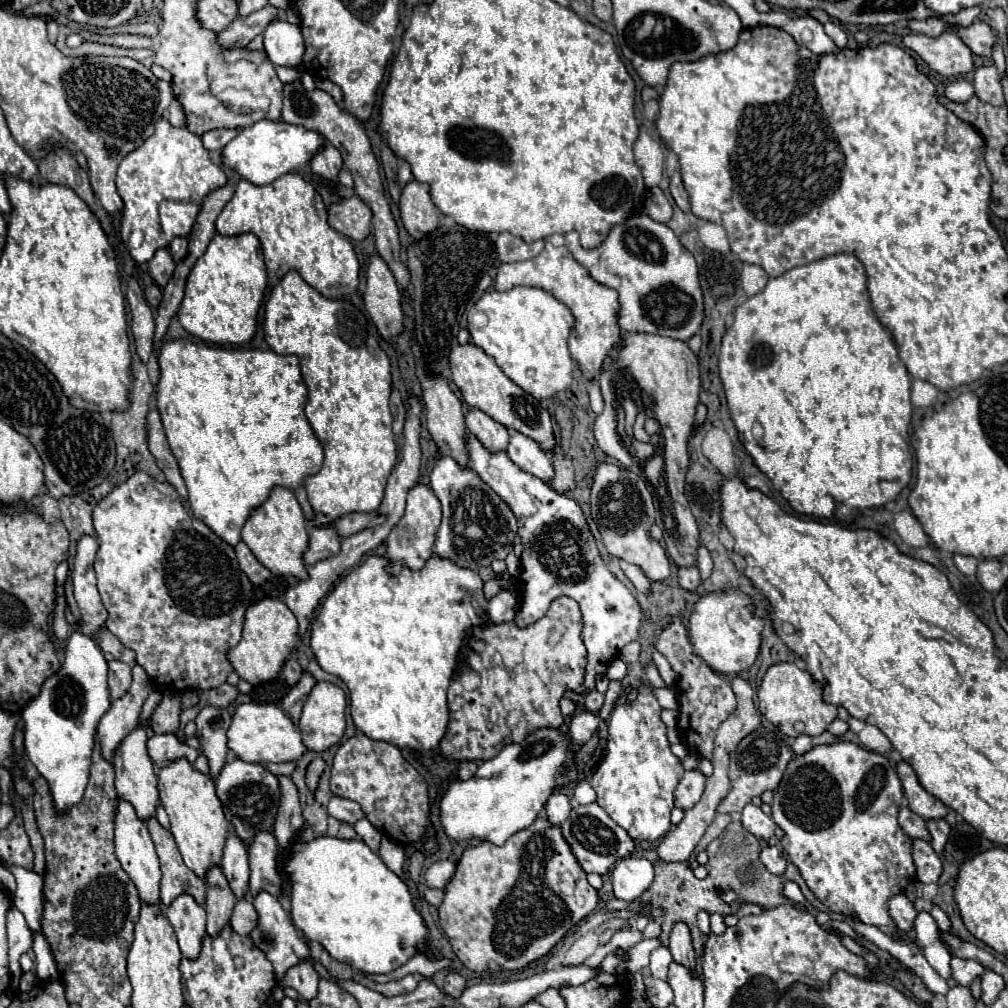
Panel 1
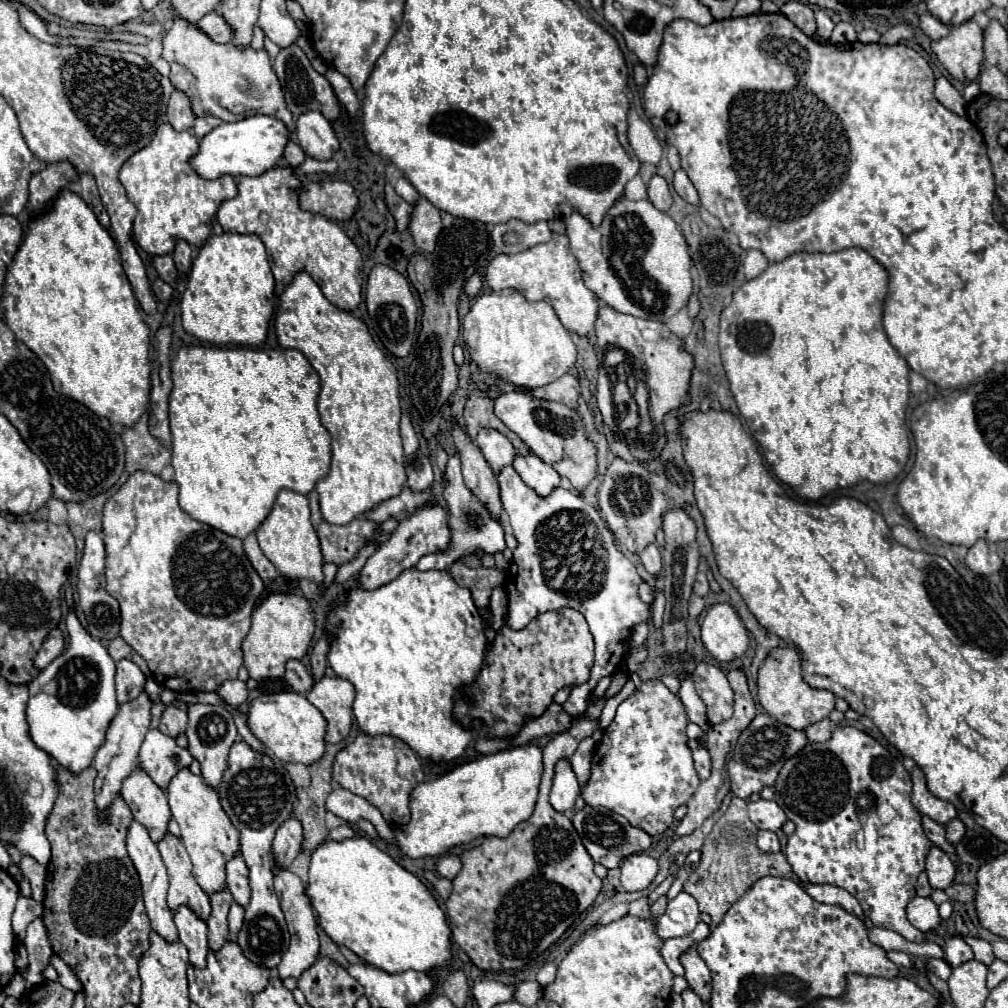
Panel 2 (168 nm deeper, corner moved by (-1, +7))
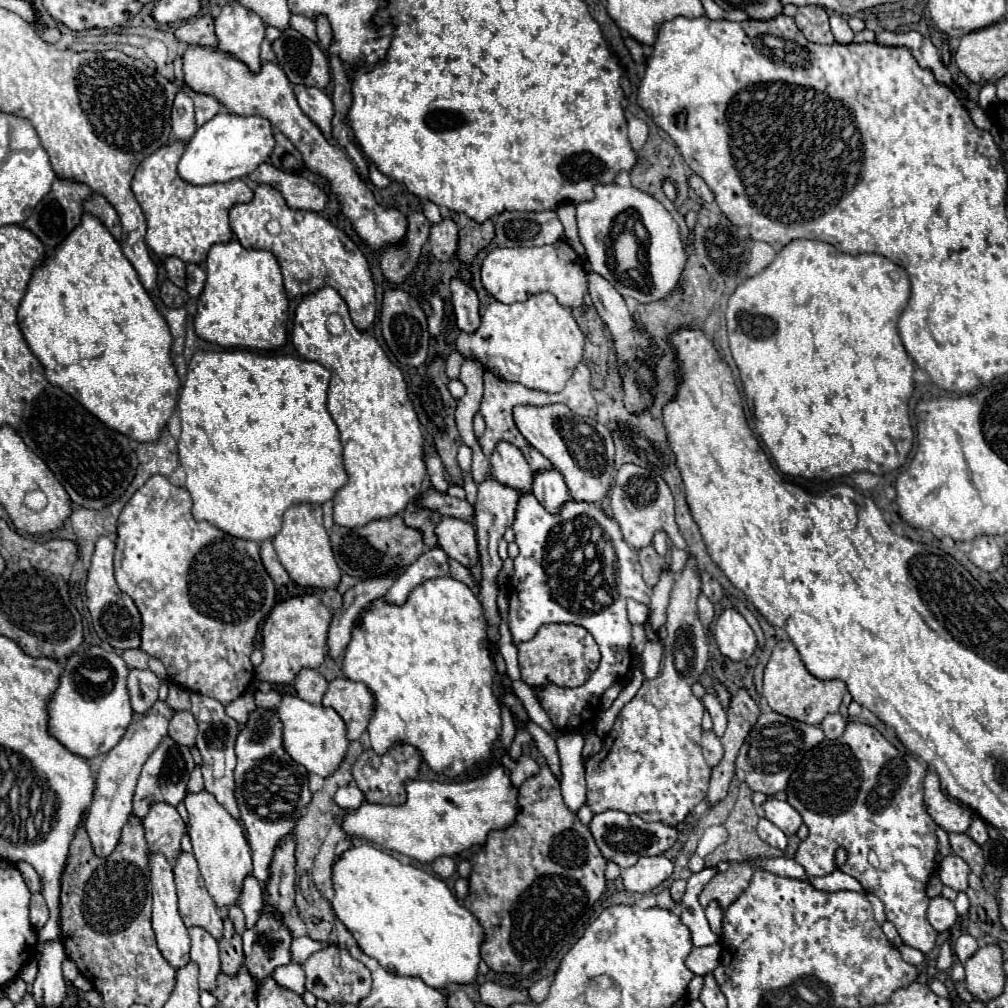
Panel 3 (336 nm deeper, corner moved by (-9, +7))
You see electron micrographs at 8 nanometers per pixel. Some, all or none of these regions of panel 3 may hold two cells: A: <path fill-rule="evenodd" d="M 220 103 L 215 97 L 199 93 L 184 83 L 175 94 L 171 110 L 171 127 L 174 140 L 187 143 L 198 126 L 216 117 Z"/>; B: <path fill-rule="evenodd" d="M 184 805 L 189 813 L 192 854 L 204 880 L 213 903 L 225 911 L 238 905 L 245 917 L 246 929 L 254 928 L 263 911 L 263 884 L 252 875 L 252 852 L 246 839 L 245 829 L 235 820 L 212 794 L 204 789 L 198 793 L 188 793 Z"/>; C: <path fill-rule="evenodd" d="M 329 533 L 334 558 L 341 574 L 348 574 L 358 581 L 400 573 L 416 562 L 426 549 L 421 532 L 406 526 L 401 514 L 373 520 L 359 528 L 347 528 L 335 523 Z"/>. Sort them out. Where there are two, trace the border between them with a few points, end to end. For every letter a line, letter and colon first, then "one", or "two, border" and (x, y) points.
A: two, border (180, 91), (183, 91), (193, 102), (194, 122), (197, 126)
B: two, border (251, 875), (241, 883), (240, 894), (237, 899), (238, 904)
C: one

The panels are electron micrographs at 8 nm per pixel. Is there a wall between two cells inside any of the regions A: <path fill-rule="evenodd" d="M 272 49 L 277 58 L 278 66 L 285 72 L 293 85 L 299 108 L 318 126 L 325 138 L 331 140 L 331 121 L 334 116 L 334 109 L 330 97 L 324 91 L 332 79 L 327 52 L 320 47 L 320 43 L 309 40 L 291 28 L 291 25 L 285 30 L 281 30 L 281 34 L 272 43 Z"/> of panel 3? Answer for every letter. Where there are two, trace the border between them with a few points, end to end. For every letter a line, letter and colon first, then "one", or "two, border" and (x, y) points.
A: two, border (293, 85), (305, 84), (323, 90)

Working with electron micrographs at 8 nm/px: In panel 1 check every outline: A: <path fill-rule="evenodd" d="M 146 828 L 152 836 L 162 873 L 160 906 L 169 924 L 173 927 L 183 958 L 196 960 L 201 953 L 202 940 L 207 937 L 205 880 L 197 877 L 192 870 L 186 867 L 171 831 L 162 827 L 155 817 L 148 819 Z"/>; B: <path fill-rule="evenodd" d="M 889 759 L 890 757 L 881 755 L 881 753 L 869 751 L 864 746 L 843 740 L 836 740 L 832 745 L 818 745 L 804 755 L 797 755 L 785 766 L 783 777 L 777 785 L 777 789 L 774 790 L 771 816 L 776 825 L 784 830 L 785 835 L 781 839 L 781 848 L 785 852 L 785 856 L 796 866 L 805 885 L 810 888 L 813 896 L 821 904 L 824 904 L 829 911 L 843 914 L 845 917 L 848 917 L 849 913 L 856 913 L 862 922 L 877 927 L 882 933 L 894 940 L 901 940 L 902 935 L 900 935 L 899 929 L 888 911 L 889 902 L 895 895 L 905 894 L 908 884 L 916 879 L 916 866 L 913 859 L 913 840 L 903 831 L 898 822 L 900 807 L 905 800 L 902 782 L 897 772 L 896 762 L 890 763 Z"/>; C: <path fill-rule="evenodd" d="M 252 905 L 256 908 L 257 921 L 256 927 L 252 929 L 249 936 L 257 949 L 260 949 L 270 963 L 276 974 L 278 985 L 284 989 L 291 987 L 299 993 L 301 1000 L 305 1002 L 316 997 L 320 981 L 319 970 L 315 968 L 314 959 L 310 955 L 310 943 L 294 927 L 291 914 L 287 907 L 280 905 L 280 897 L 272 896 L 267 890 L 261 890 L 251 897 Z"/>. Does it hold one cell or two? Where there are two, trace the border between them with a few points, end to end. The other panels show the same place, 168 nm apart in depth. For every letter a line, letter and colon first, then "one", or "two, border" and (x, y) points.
A: two, border (204, 906), (198, 904), (188, 894), (180, 894), (163, 909)
B: one
C: two, border (311, 959), (298, 961), (278, 982)

